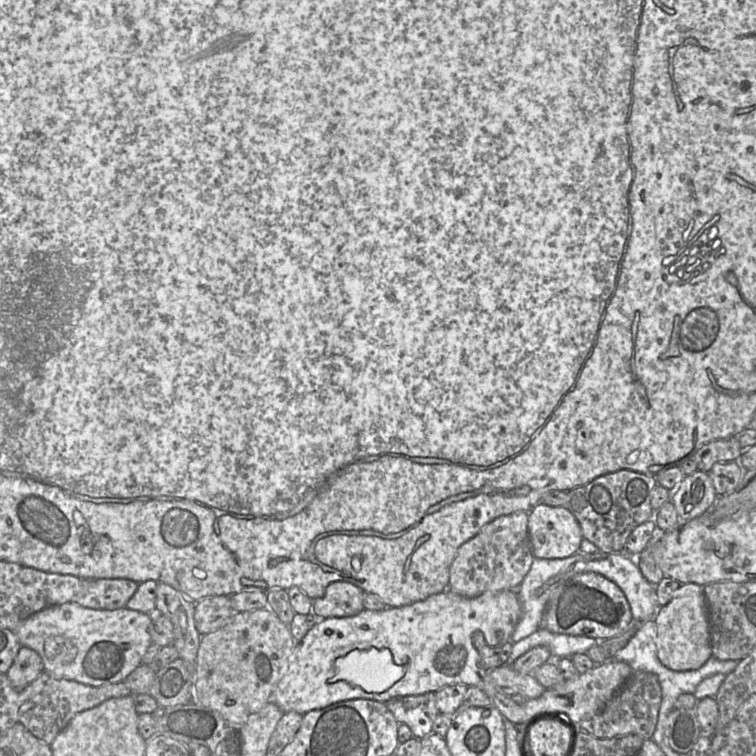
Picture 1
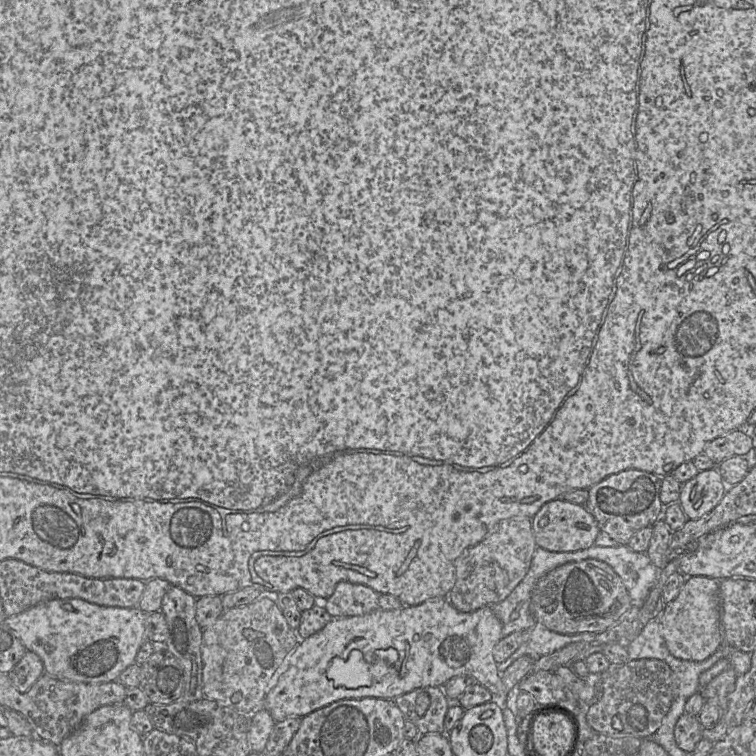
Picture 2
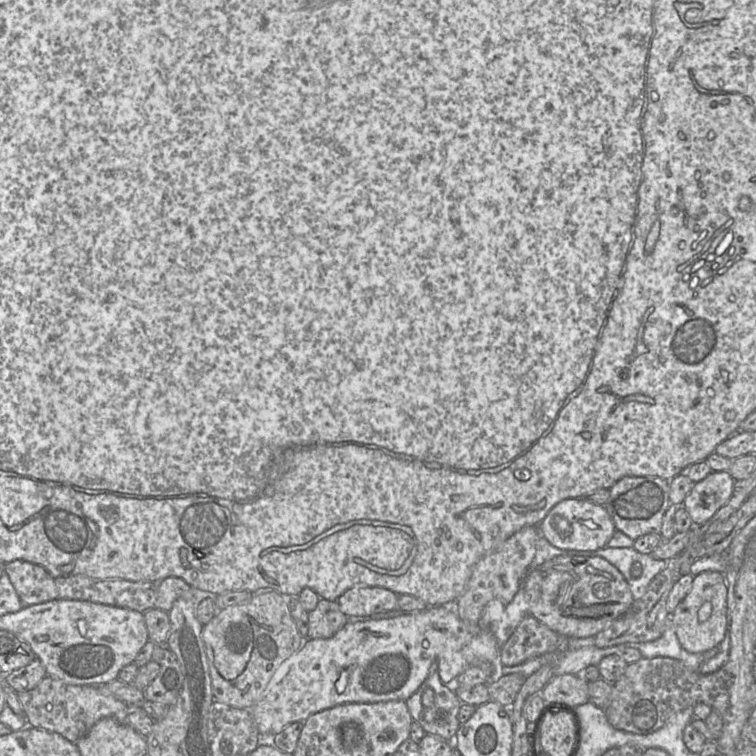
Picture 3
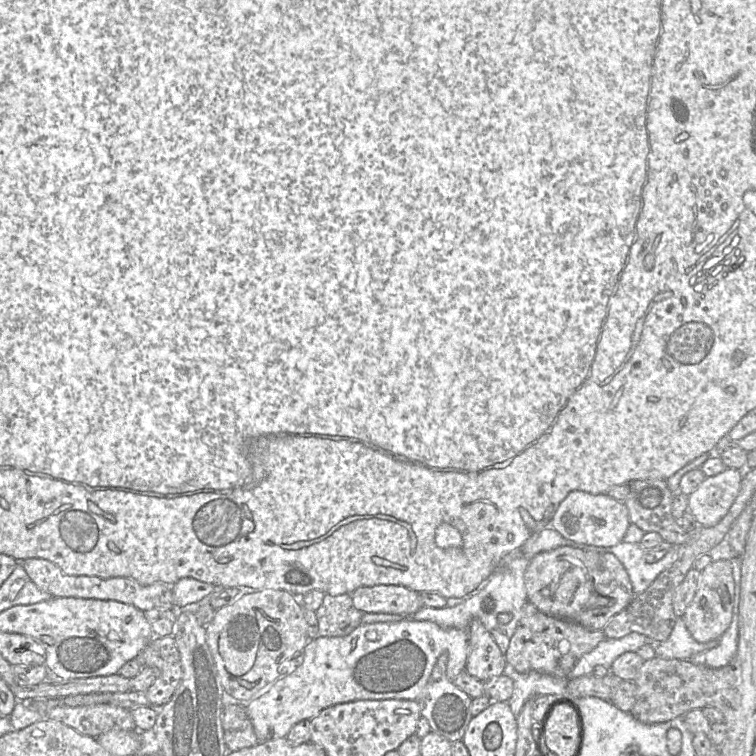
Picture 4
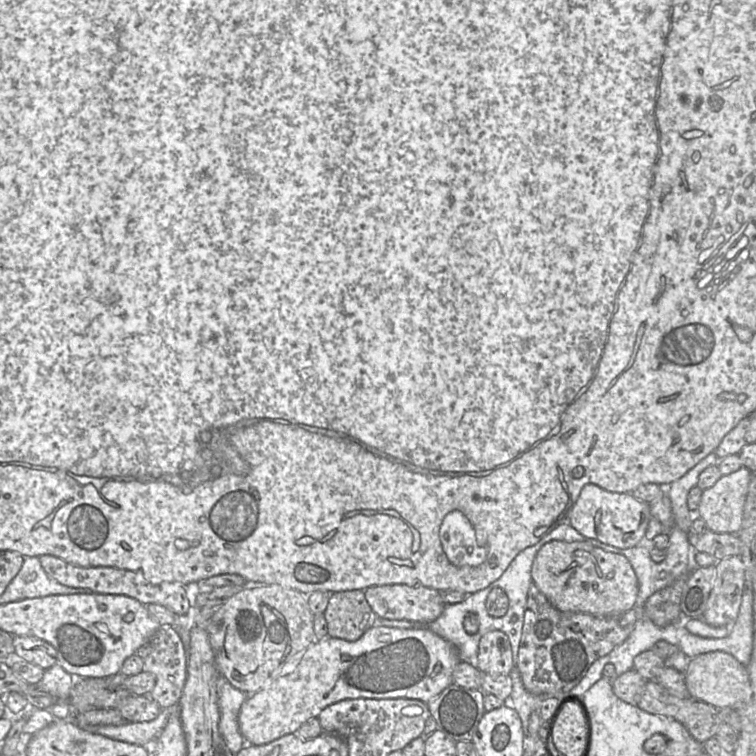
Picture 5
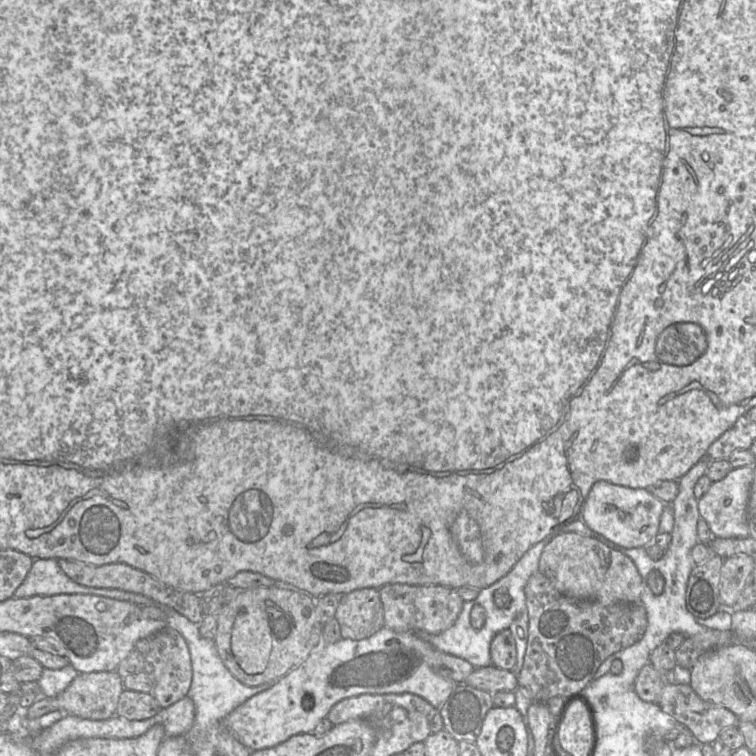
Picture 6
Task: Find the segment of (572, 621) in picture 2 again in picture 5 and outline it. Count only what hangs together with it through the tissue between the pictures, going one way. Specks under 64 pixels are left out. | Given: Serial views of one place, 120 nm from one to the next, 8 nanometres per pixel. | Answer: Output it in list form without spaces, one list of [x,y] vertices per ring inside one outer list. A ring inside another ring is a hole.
[[[552,541],[536,554],[531,568],[532,583],[549,602],[563,612],[600,617],[619,617],[637,600],[638,580],[629,560],[585,542]]]

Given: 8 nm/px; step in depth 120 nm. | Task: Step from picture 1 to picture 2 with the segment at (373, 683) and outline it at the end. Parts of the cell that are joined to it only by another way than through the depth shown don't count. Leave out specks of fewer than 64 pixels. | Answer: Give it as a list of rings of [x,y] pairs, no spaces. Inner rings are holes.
[[[356,649],[346,659],[334,657],[328,665],[326,675],[335,687],[355,689],[372,683],[369,665],[362,652]]]

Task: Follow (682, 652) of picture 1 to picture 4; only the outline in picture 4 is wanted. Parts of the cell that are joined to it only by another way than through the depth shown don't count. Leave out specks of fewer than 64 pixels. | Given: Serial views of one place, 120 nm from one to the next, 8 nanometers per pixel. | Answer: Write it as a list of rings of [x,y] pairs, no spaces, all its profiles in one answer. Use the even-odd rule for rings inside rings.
[[[718,559],[707,565],[698,579],[698,587],[692,602],[681,617],[691,634],[700,643],[720,638],[732,621],[735,583],[730,559]]]

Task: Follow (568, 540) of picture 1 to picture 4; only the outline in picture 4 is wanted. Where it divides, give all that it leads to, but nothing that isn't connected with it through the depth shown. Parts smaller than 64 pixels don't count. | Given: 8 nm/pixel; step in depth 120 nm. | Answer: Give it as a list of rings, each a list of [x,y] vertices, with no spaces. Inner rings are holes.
[[[575,490],[560,503],[550,526],[564,538],[576,543],[611,547],[623,541],[630,524],[628,509],[624,502],[617,501],[607,494]]]

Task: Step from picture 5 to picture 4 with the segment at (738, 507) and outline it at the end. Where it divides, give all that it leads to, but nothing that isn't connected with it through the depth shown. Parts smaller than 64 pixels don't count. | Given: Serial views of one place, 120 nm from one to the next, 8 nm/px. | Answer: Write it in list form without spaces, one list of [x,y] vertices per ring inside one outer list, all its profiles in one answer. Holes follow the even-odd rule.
[[[727,468],[715,476],[706,477],[699,487],[688,495],[688,510],[701,526],[714,526],[728,513],[740,492],[744,471],[745,470]]]

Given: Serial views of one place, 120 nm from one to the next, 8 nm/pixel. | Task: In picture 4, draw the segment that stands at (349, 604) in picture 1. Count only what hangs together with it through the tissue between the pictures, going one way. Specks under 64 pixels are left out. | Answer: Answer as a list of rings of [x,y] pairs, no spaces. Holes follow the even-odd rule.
[[[400,585],[364,586],[350,595],[360,612],[412,615],[423,607],[420,593]]]

